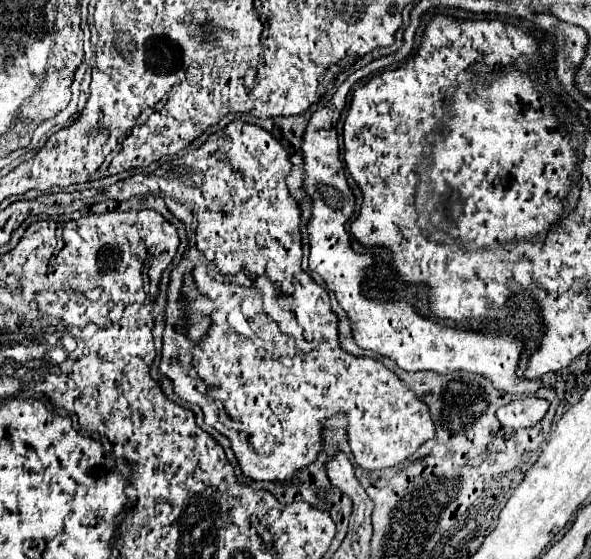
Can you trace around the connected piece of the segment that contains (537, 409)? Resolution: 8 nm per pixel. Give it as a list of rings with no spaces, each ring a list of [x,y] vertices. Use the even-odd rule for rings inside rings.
[[[523,397],[523,399],[503,405],[501,409],[497,409],[495,415],[503,427],[523,429],[523,427],[537,425],[543,419],[543,415],[547,413],[547,409],[549,409],[549,403],[545,399]]]

